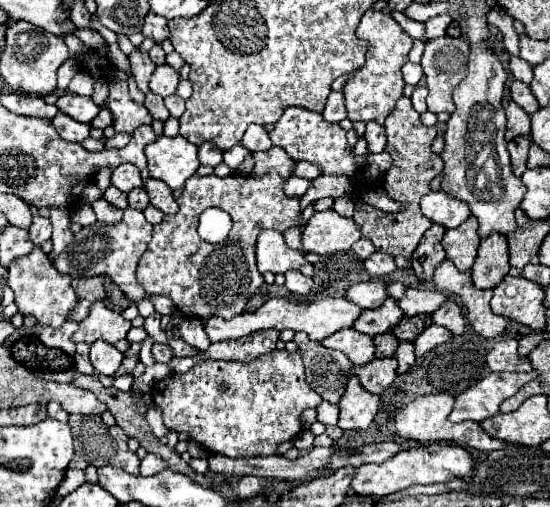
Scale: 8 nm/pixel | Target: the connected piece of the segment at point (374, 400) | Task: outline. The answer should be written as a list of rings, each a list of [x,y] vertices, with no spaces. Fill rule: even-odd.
[[[352,374],[338,406],[340,406],[338,426],[342,430],[364,430],[376,418],[380,398],[370,394],[368,390],[364,390],[358,376]]]

